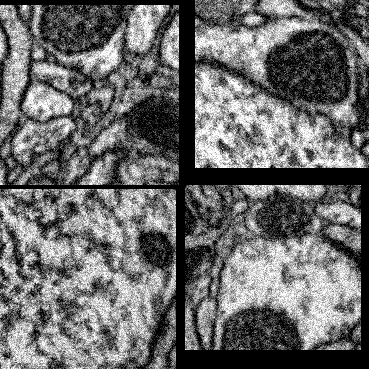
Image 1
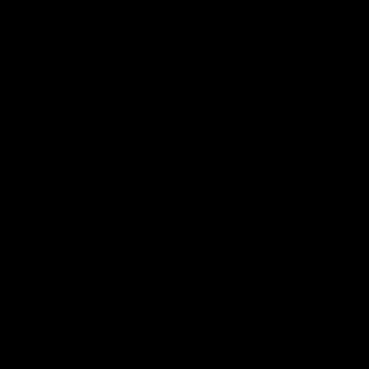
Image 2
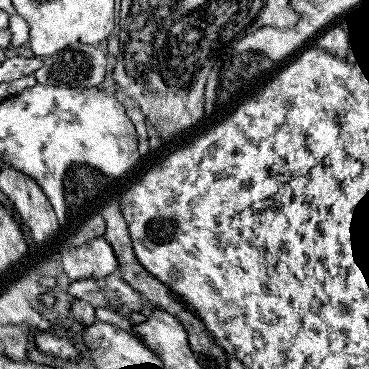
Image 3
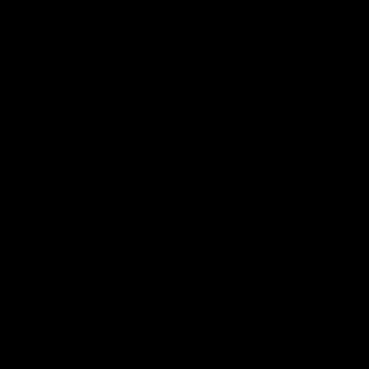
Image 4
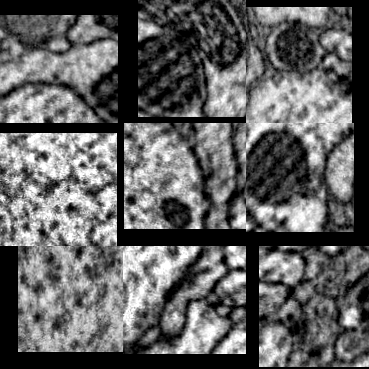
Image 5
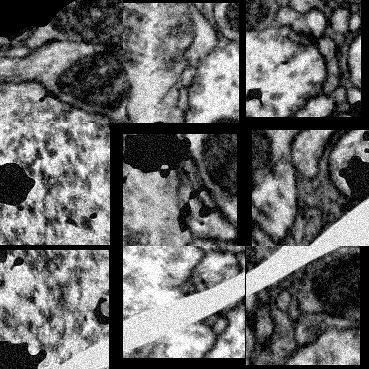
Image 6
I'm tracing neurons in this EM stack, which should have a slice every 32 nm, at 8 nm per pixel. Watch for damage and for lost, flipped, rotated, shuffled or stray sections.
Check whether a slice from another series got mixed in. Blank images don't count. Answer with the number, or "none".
none

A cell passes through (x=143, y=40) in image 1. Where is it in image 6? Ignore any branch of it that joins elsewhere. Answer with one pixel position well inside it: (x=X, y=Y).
(x=308, y=149)

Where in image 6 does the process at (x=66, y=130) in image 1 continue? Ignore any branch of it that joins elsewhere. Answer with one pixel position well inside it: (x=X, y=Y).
(x=216, y=272)

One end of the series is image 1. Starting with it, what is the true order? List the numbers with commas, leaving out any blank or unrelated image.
1, 3, 5, 6

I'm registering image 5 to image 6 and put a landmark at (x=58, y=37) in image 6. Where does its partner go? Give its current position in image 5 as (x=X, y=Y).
(x=99, y=33)

